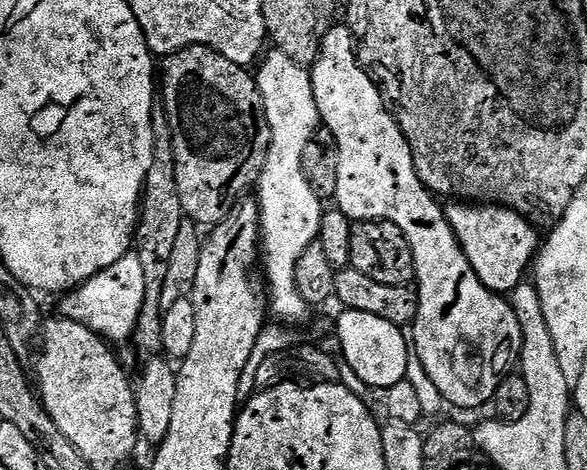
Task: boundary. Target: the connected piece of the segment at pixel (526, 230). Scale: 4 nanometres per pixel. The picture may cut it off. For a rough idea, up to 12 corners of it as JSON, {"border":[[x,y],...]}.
{"border":[[451,203],[447,222],[486,289],[524,280],[536,226],[490,203]]}

